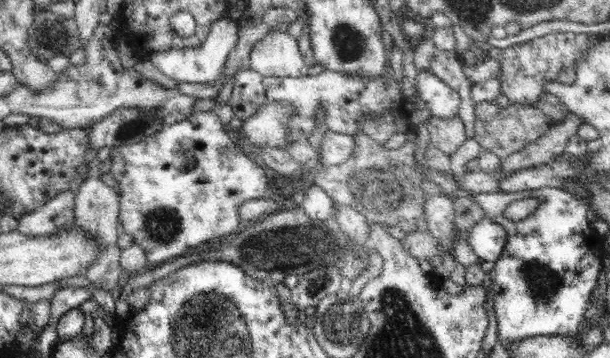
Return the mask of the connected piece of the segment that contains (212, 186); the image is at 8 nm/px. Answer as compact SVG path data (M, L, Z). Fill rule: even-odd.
M219 108L208 110L208 112L194 112L190 114L188 118L178 122L178 124L170 125L164 124L154 135L147 135L140 142L127 145L125 141L121 141L120 145L113 148L110 151L109 160L112 161L111 173L118 186L120 187L120 212L119 212L119 228L121 232L128 233L134 238L134 243L139 244L144 248L144 253L147 255L147 268L159 267L163 263L168 263L171 259L174 259L182 254L185 254L192 248L202 248L202 244L210 246L210 242L216 242L216 240L224 240L224 238L230 238L234 236L235 232L242 230L248 226L249 222L242 220L238 216L238 207L241 206L246 200L256 200L258 198L264 199L270 194L271 190L268 187L268 178L262 168L261 162L258 159L252 159L244 153L238 151L238 147L234 145L233 136L231 133L226 132L223 128L223 124L218 116ZM183 151L188 151L196 159L196 166L186 167L178 164L178 154Z

